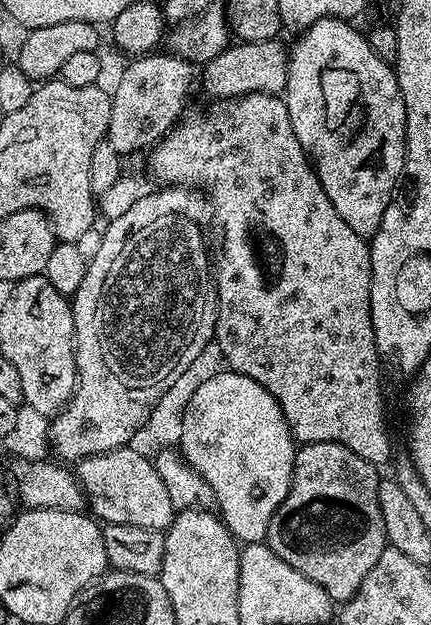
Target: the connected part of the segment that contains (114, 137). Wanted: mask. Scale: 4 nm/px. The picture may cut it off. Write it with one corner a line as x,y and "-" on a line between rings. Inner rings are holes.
173,54
158,55
131,59
127,63
130,65
119,74
118,85
112,88
105,141
119,154
149,149
175,127
183,115
182,107
186,104
190,83
196,80
195,65

